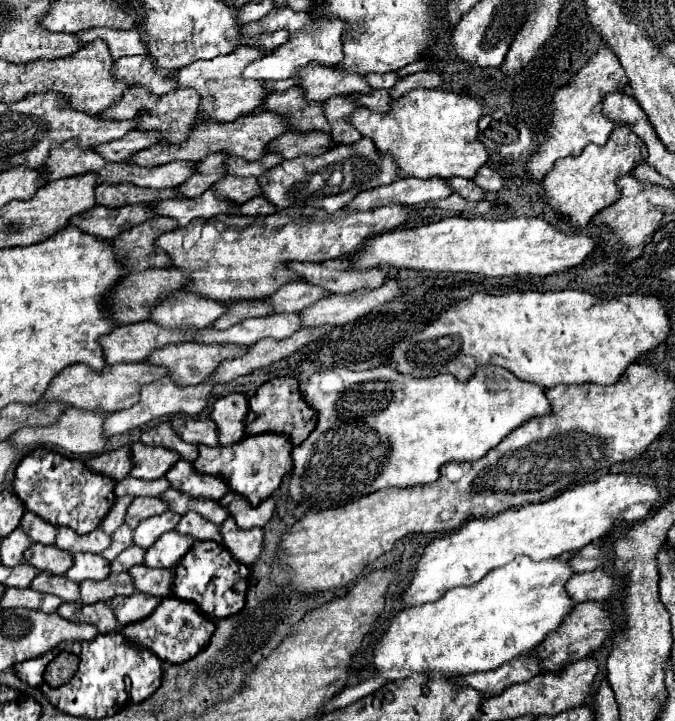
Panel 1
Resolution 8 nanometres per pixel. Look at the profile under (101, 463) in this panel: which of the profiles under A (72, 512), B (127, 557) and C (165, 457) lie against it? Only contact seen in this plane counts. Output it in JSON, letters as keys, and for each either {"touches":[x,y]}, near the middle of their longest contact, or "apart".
{"A":{"touches":[99,471]},"B":"apart","C":{"touches":[131,460]}}

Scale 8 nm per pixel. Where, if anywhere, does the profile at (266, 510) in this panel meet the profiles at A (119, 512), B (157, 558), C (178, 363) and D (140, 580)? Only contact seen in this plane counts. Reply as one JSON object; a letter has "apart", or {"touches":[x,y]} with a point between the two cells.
{"A":"apart","B":"apart","C":"apart","D":"apart"}

